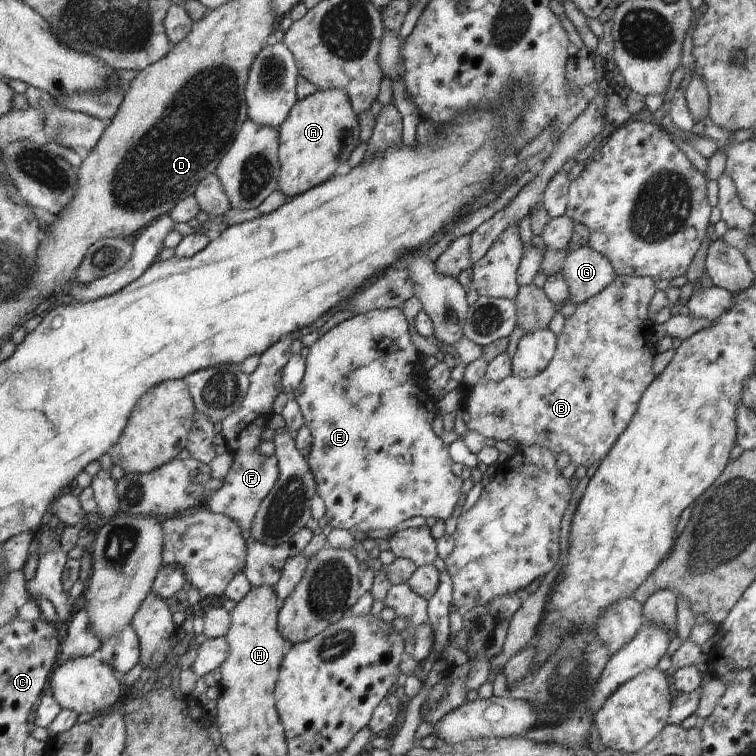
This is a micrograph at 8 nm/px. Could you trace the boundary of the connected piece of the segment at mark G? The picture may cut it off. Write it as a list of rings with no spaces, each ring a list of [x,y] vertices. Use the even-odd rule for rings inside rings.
[[[588,245],[566,249],[561,273],[568,285],[568,301],[575,305],[600,294],[617,277],[610,262]]]

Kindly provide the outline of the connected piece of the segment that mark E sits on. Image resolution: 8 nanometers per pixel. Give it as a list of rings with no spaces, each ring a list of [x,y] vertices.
[[[402,308],[386,310],[373,310],[366,314],[354,315],[352,318],[330,329],[309,347],[309,354],[305,359],[305,373],[301,383],[293,390],[291,397],[298,402],[304,425],[312,434],[312,450],[306,457],[306,463],[314,476],[316,492],[326,505],[325,520],[333,529],[343,529],[362,537],[369,530],[391,529],[400,523],[422,516],[442,519],[444,522],[452,517],[452,513],[459,498],[461,498],[461,485],[463,481],[452,472],[454,462],[449,456],[449,446],[444,444],[440,436],[432,430],[432,423],[437,418],[437,407],[428,401],[427,371],[423,365],[423,356],[417,351],[410,339],[408,320]]]

